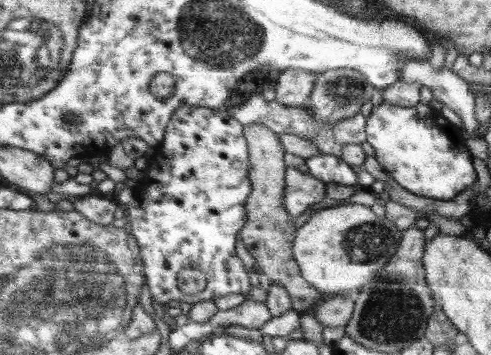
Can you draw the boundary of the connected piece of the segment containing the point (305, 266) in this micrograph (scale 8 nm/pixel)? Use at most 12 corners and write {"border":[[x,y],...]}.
{"border":[[361,204],[299,227],[293,255],[325,295],[354,295],[404,230]]}

